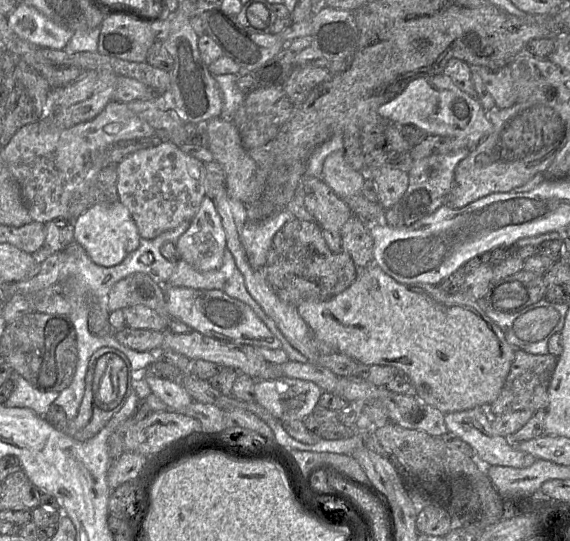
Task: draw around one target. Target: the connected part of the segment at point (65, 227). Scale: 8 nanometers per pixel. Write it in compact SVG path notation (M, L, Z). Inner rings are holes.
M55 218L45 224L46 238L43 247L36 254L32 254L42 260L48 256L64 251L74 240L75 219Z

